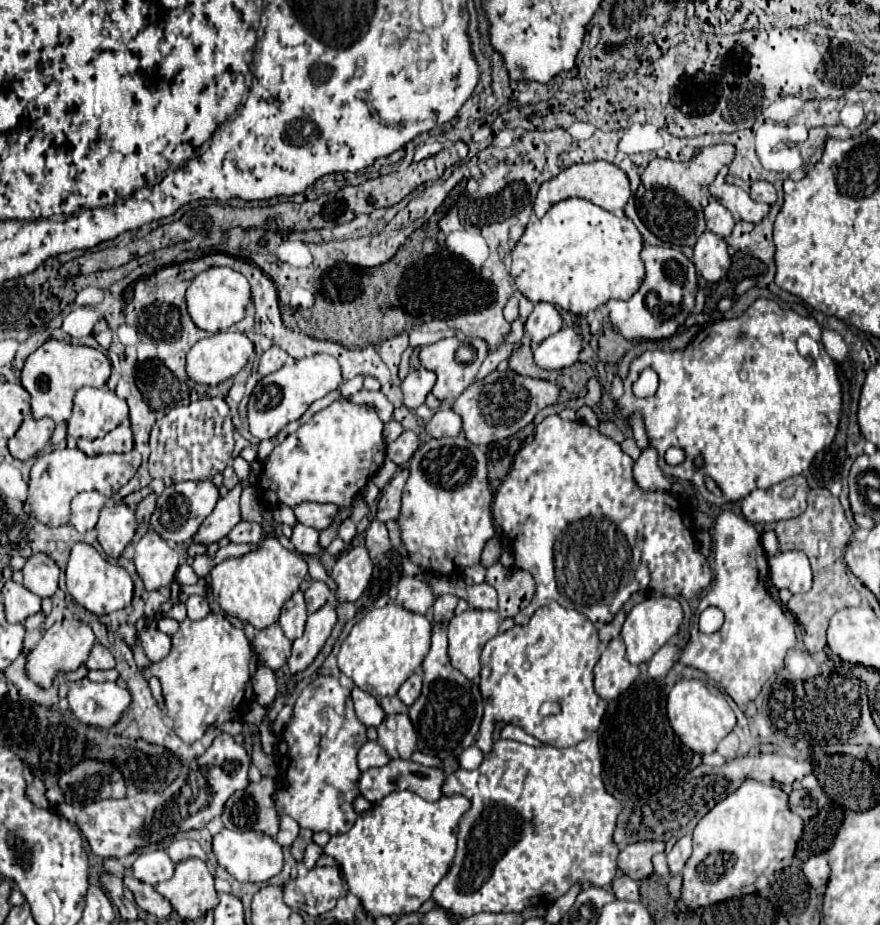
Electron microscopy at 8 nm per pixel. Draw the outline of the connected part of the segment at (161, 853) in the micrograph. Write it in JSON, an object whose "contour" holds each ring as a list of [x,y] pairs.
{"contour":[[[165,850],[143,852],[133,864],[133,876],[145,884],[157,886],[163,880],[169,880],[175,872],[175,862]]]}

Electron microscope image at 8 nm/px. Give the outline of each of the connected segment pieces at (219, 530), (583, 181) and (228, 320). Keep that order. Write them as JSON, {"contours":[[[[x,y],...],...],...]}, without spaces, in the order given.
{"contours":[[[[237,484],[225,498],[221,498],[217,502],[215,510],[205,518],[199,532],[191,538],[193,544],[209,546],[209,544],[219,542],[221,538],[225,538],[229,534],[229,530],[241,520],[241,514],[239,514],[241,490],[243,490],[243,486]]],[[[597,160],[597,162],[589,162],[589,164],[575,164],[567,170],[563,170],[559,176],[551,178],[549,182],[545,182],[537,194],[537,200],[533,204],[533,210],[537,214],[537,218],[545,216],[545,212],[549,210],[549,206],[567,200],[567,198],[585,198],[591,200],[593,204],[609,210],[609,212],[617,212],[623,210],[627,200],[631,196],[631,188],[629,188],[629,180],[627,174],[623,170],[619,170],[615,164],[605,162],[605,160]]],[[[209,268],[197,274],[187,290],[187,308],[189,308],[193,322],[201,330],[207,330],[211,334],[227,330],[239,320],[243,320],[249,300],[251,300],[249,282],[241,272],[233,268]]]]}

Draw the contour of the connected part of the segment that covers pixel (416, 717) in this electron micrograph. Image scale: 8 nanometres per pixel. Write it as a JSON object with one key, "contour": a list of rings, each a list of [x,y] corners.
{"contour":[[[445,624],[433,626],[431,650],[423,660],[425,680],[419,700],[409,706],[409,718],[417,730],[417,750],[437,756],[441,760],[459,756],[463,750],[475,744],[479,724],[483,718],[483,702],[479,686],[469,682],[459,670],[449,664],[447,658],[447,630]]]}

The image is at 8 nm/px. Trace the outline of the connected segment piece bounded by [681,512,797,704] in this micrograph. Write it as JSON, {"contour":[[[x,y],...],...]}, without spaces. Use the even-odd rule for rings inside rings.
{"contour":[[[724,512],[715,520],[713,549],[715,580],[697,606],[691,636],[681,654],[681,664],[705,672],[711,680],[719,682],[737,704],[745,704],[761,692],[763,684],[777,670],[783,668],[787,650],[797,644],[796,620],[791,613],[785,614],[767,594],[765,576],[769,566],[761,535],[742,515]],[[709,606],[717,606],[725,612],[725,624],[715,634],[703,634],[697,628],[699,614]]]}

